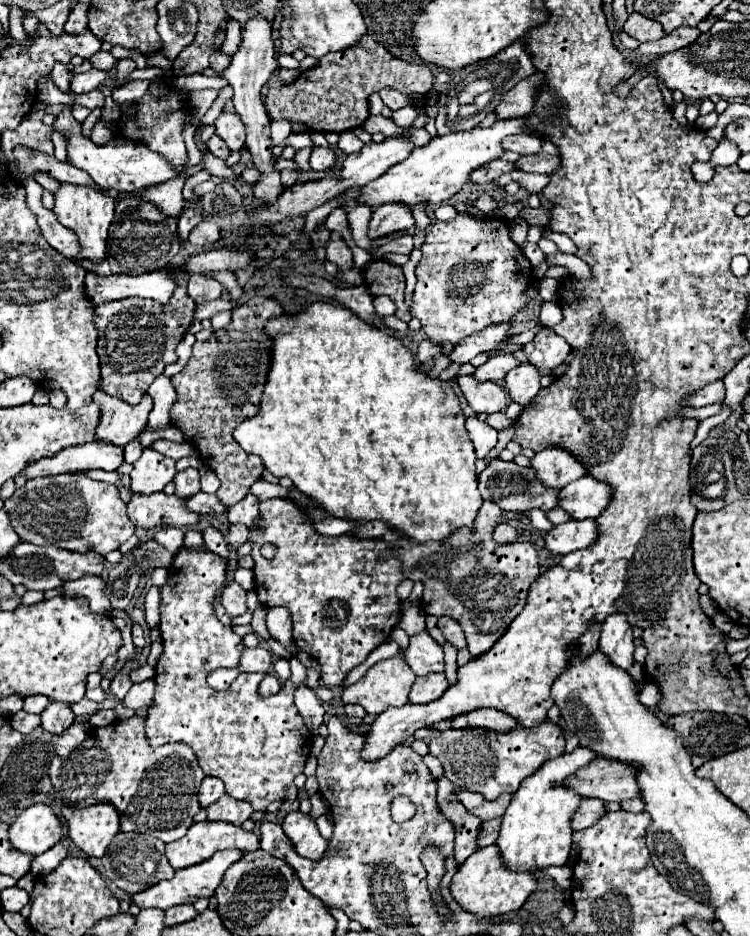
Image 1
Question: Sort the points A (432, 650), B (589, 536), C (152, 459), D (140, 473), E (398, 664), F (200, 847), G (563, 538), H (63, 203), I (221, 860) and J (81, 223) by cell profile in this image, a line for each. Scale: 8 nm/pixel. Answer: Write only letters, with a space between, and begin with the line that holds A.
A
B G
C D
E
F
H J
I

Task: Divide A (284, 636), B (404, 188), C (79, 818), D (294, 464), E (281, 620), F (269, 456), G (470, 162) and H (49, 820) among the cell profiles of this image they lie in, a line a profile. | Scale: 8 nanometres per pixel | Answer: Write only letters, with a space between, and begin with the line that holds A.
A E
B G
C
D F
H

